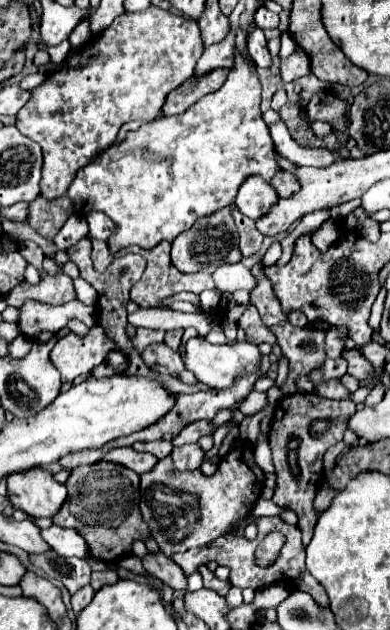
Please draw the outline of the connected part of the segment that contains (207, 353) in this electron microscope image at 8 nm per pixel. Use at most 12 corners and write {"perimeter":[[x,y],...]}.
{"perimeter":[[238,328],[234,345],[188,339],[184,365],[212,389],[226,389],[260,365]]}

